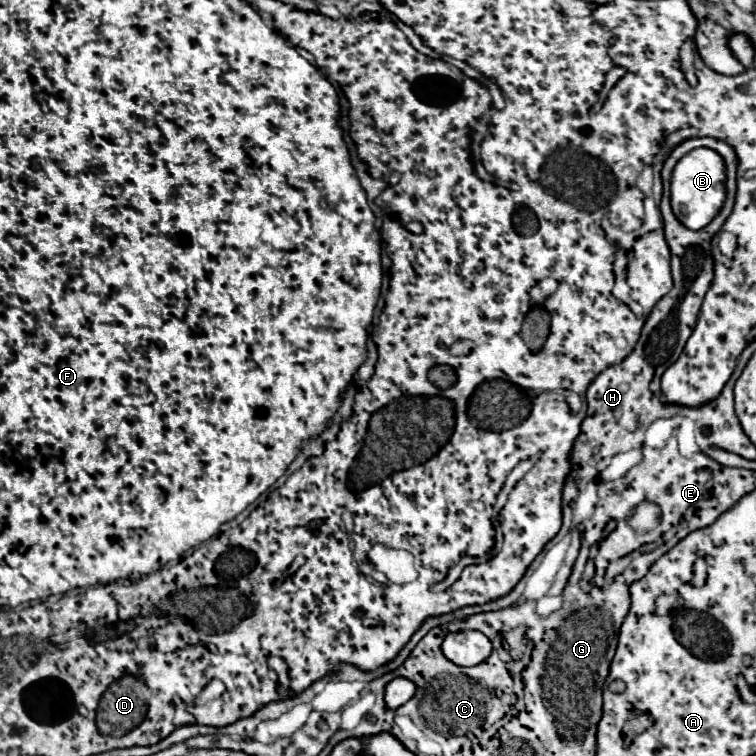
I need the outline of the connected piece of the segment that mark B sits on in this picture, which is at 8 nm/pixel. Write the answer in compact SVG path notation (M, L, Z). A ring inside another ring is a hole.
M696 148L686 154L672 172L672 210L676 218L690 230L708 226L726 200L726 162L712 148Z

